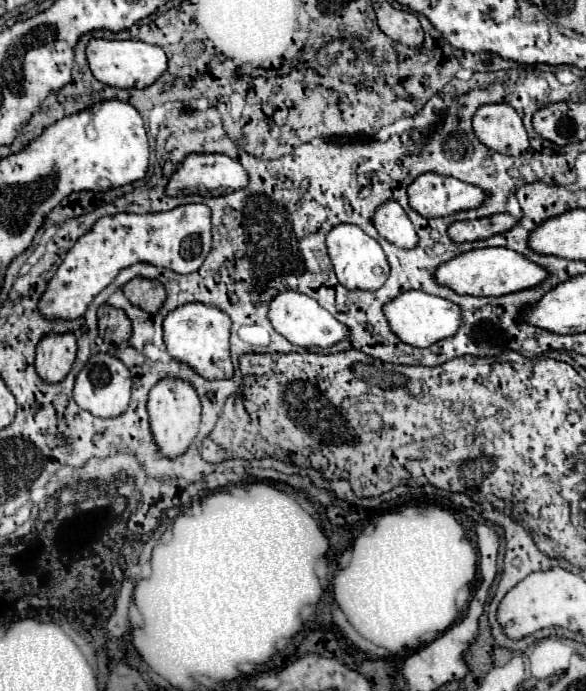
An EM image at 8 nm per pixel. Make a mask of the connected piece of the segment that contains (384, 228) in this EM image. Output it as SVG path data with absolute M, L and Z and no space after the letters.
M389 199L377 207L373 215L373 225L379 235L391 241L393 245L399 245L403 249L411 249L417 245L415 227L411 225L407 213L395 199Z

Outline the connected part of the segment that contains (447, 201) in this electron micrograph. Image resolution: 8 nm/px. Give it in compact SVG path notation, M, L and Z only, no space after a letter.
M423 173L407 187L407 197L409 205L417 213L425 217L439 217L461 209L479 207L485 199L485 193L479 187L467 185L455 177Z

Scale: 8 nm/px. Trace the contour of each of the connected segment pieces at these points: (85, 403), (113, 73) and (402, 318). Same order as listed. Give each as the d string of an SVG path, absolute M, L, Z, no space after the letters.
M97 353L89 357L89 361L83 365L83 369L75 379L75 387L73 387L75 403L95 417L121 415L129 405L129 397L131 397L131 373L117 357L109 353Z
M91 39L87 43L87 61L97 81L111 87L125 87L125 89L131 89L131 87L143 89L151 85L155 79L159 79L167 69L167 57L161 47L135 41L135 39L125 39L125 41Z
M405 291L397 295L393 301L383 305L383 313L385 313L385 319L389 321L389 329L403 343L413 347L429 347L445 337L451 337L453 333L457 333L461 325L461 309L455 303L423 291Z

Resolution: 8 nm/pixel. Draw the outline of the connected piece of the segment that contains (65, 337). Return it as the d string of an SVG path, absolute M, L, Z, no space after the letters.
M71 331L59 335L57 333L45 335L37 345L37 359L35 359L37 373L47 383L63 381L63 377L71 371L75 353L77 353L77 343Z

